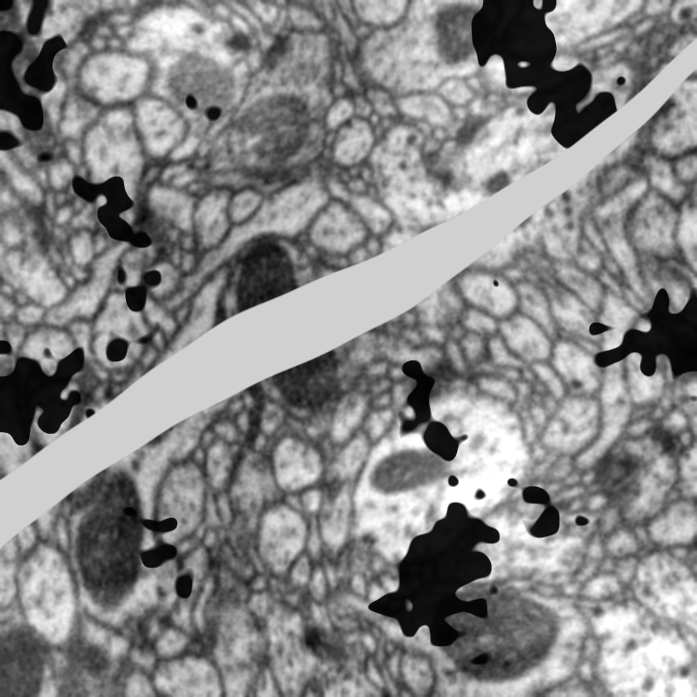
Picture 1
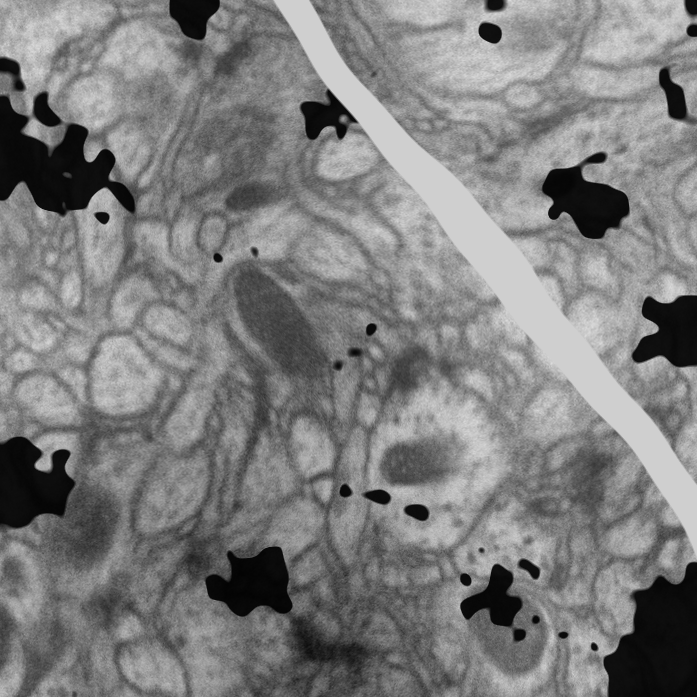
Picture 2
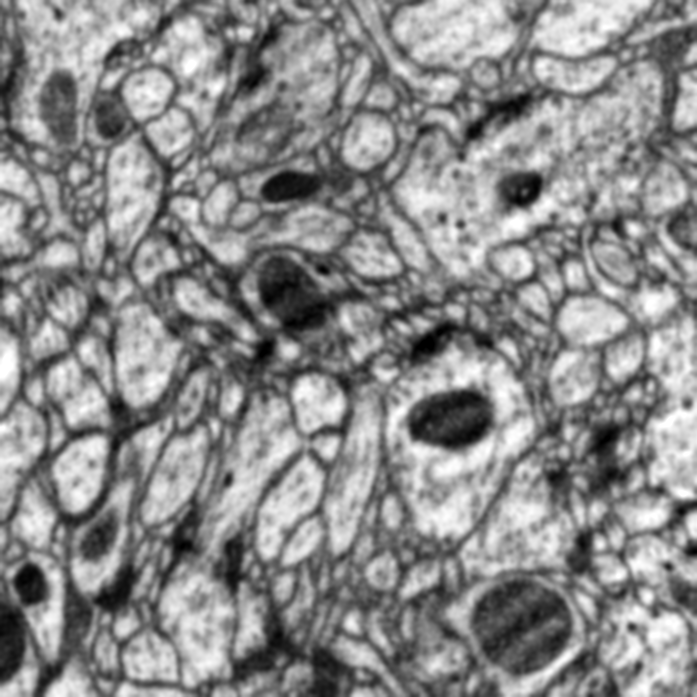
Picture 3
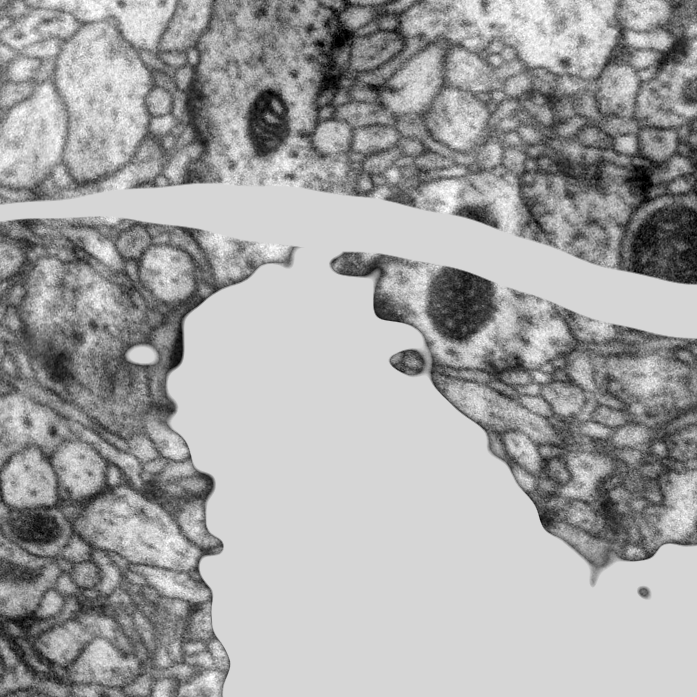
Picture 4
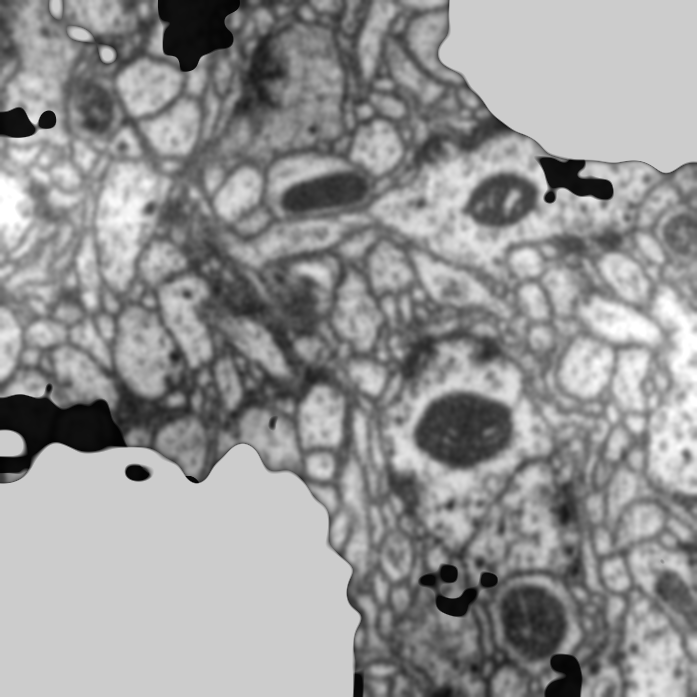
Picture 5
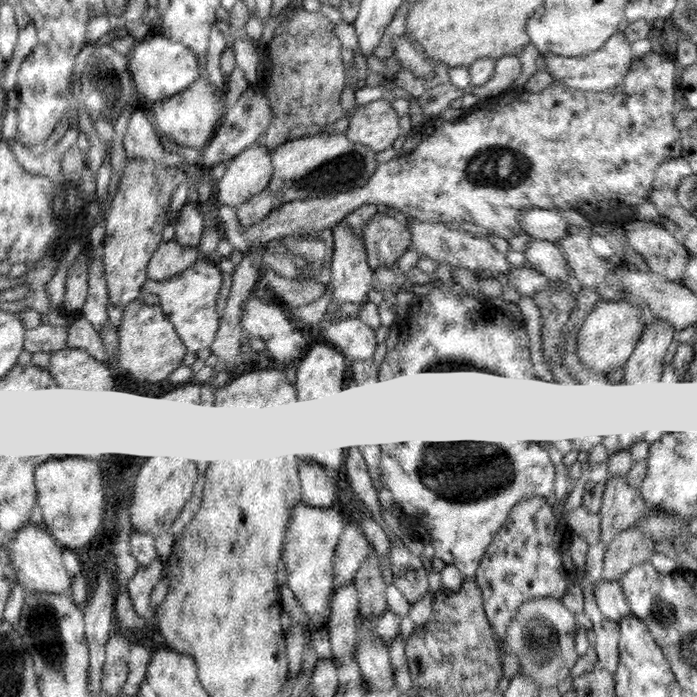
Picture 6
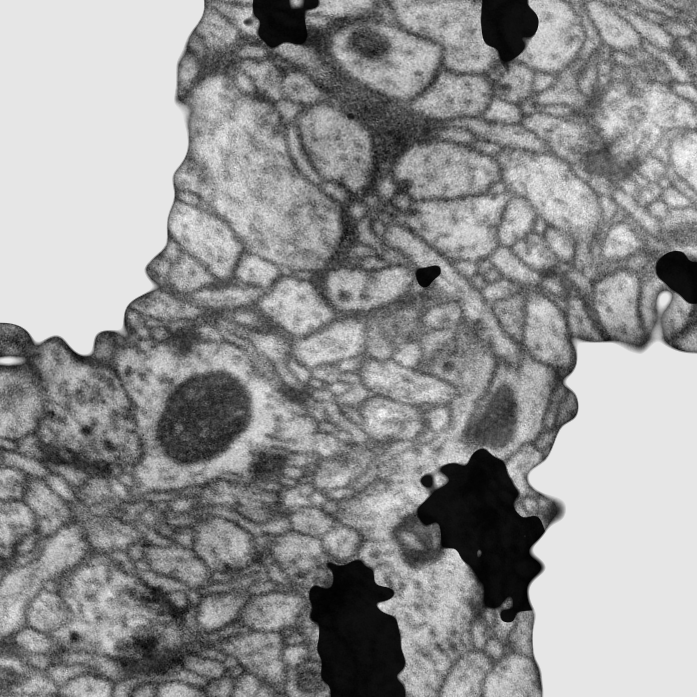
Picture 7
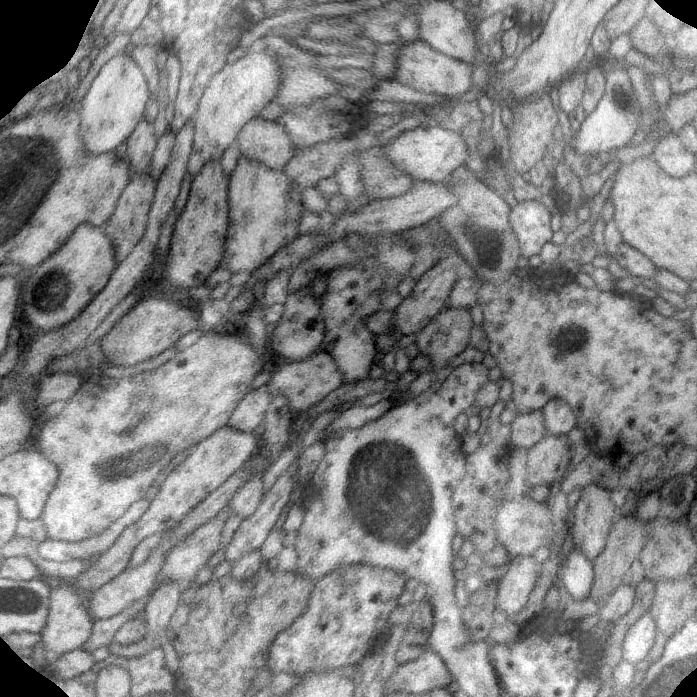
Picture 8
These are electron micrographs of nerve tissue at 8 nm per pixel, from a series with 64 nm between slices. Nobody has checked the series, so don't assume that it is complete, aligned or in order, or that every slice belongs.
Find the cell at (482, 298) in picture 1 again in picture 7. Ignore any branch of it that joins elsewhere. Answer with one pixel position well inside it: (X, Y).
(342, 540)

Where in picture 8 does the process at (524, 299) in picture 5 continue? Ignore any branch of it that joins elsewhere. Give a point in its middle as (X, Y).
(527, 431)

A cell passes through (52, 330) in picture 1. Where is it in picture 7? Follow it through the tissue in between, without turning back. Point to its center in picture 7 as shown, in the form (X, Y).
(449, 97)

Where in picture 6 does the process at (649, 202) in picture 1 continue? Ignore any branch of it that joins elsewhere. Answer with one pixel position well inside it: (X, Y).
(664, 195)

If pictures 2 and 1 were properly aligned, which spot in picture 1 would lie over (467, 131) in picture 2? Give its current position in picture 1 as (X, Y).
(416, 126)

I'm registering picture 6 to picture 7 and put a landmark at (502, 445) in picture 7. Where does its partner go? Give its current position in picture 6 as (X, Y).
(364, 154)

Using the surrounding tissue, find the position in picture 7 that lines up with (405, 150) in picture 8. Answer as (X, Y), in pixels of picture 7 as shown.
(542, 316)

